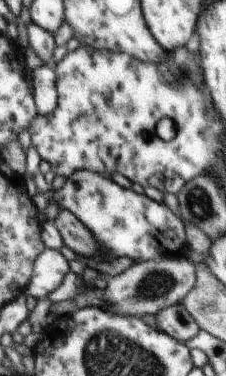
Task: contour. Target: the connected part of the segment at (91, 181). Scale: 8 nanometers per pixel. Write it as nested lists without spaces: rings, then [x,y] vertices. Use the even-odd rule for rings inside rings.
[[[90,170],[75,171],[59,190],[49,190],[49,198],[58,204],[62,210],[70,210],[92,233],[99,243],[99,255],[110,255],[112,259],[131,257],[135,262],[167,258],[186,258],[192,250],[184,234],[184,224],[164,203],[158,203],[146,194],[140,195],[134,190],[119,186],[108,175],[102,175]]]

